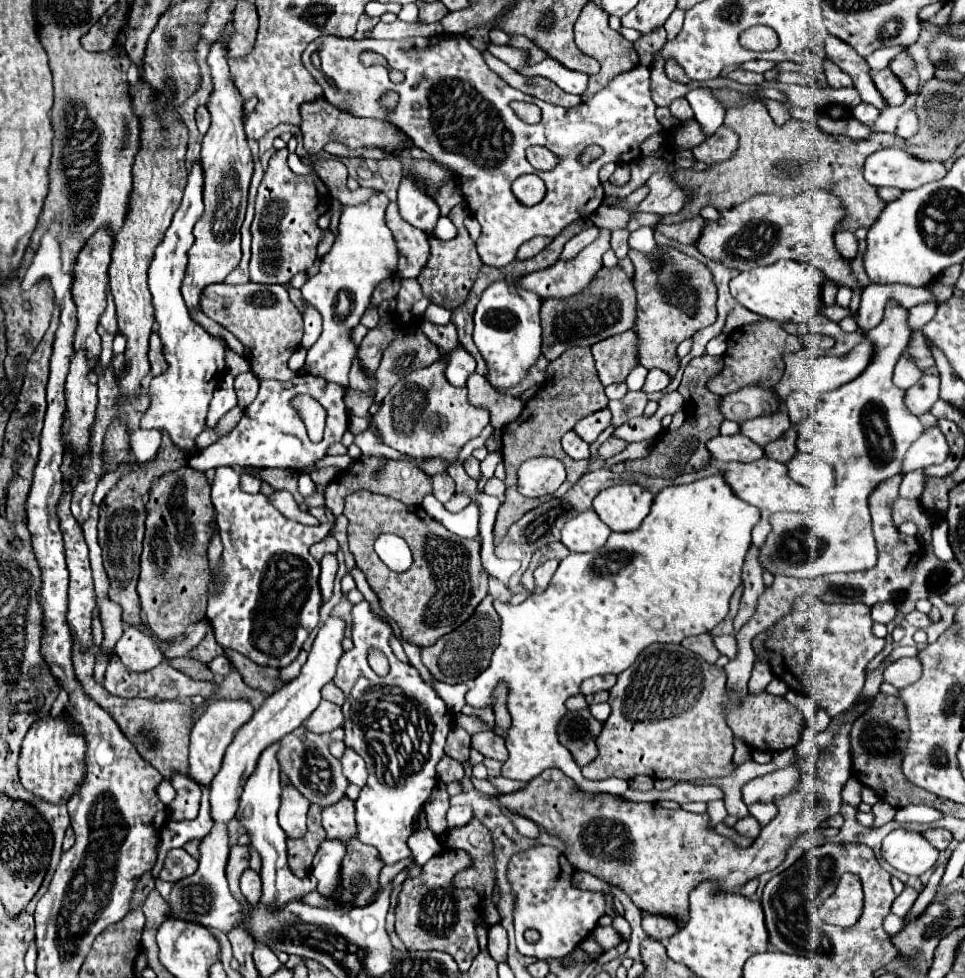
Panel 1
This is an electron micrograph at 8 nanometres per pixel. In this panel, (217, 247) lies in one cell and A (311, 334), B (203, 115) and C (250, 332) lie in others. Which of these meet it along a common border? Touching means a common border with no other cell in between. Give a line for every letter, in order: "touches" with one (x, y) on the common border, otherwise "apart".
A: apart
B: touches (210, 119)
C: touches (207, 287)

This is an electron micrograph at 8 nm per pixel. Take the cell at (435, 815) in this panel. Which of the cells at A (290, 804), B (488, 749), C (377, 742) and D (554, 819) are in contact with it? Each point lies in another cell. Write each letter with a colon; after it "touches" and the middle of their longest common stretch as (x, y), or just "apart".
A: apart
B: apart
C: touches (429, 795)
D: apart

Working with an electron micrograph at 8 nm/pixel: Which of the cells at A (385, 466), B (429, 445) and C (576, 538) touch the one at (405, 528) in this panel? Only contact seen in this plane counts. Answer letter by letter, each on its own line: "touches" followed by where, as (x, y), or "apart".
A: touches (378, 493)
B: apart
C: apart

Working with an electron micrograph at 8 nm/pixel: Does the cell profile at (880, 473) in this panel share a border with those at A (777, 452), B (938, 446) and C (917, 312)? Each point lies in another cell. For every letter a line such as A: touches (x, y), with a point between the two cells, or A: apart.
A: touches (796, 438)
B: touches (908, 448)
C: touches (906, 323)

